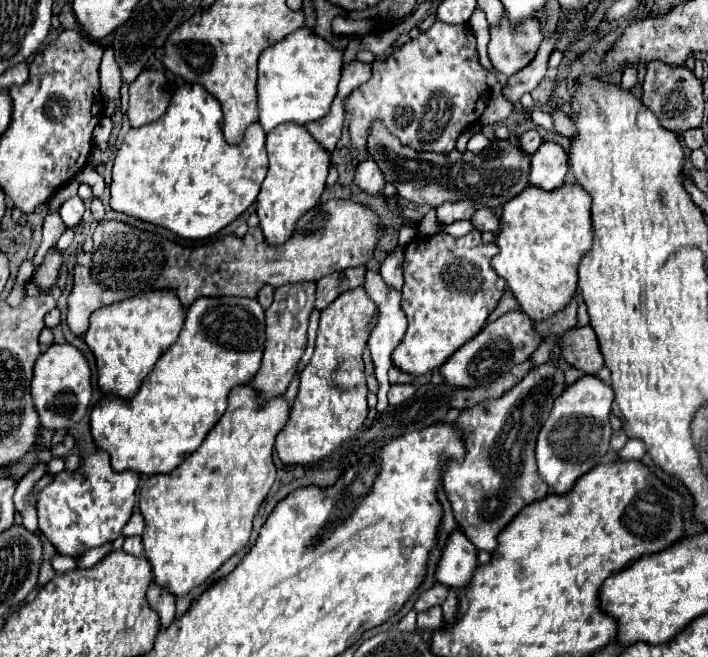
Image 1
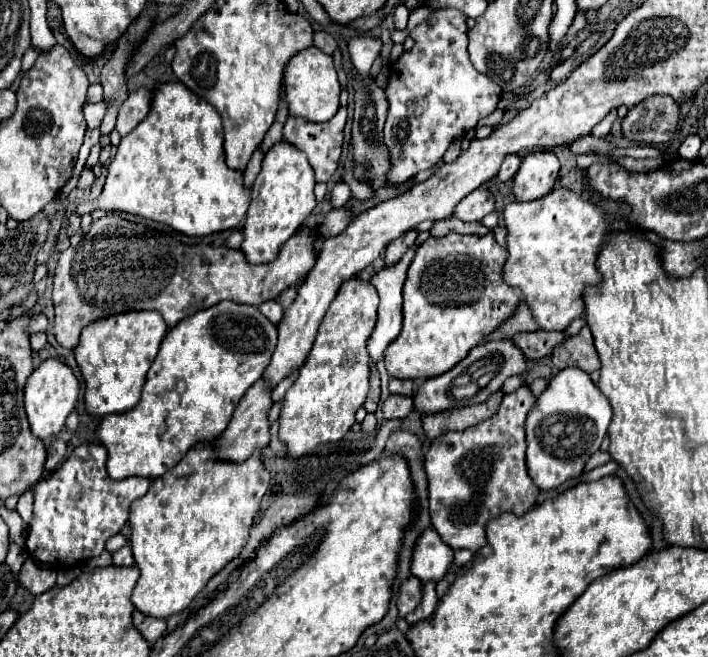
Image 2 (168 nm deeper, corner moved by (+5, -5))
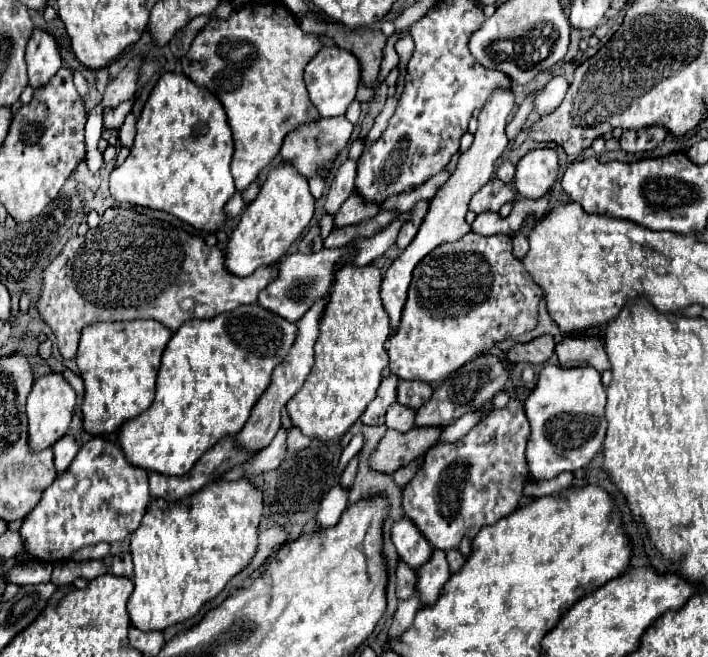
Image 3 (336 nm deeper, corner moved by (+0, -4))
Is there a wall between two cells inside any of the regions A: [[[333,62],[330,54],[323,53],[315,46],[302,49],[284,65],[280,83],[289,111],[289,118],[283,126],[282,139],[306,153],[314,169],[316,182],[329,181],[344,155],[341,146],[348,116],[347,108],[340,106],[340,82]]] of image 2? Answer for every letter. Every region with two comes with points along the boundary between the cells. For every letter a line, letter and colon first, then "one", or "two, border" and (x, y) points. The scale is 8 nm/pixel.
A: two, border (339, 105), (334, 114), (321, 122), (313, 122), (300, 116), (289, 116)

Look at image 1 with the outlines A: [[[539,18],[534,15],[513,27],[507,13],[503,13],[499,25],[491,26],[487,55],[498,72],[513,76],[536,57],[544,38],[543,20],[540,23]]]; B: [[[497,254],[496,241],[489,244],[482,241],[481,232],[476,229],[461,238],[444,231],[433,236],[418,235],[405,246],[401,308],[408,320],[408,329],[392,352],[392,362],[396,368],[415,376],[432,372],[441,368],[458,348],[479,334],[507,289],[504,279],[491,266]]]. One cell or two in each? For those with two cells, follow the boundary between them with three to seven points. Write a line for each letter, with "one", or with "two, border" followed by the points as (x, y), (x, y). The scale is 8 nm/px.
A: one
B: one

